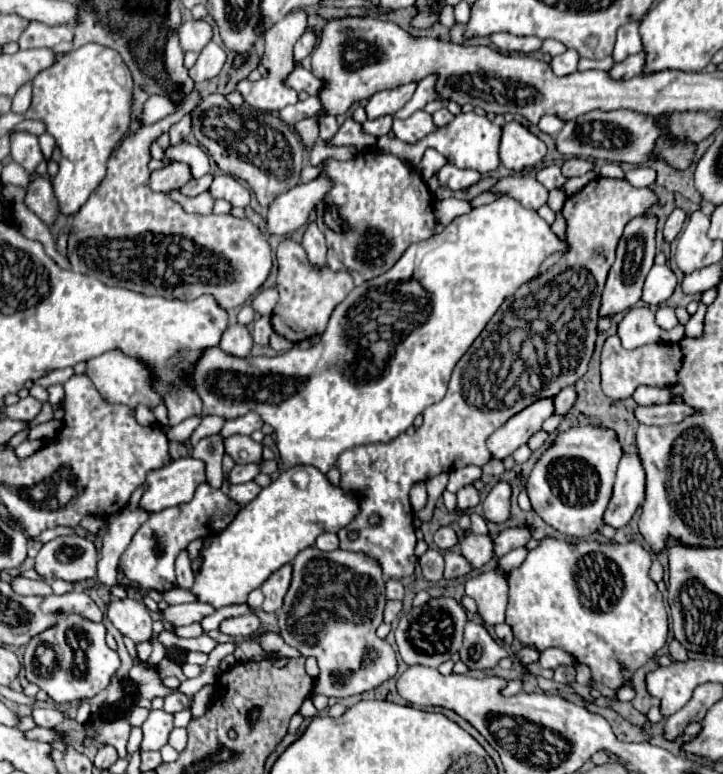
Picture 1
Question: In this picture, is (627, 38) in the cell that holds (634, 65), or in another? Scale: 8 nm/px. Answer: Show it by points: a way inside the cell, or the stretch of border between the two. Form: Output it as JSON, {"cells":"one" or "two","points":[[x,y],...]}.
{"cells":"two","points":[[615,63],[621,63],[622,61],[624,61],[624,59],[627,59],[629,56],[636,55],[636,53],[640,53],[640,51],[644,50]]}

